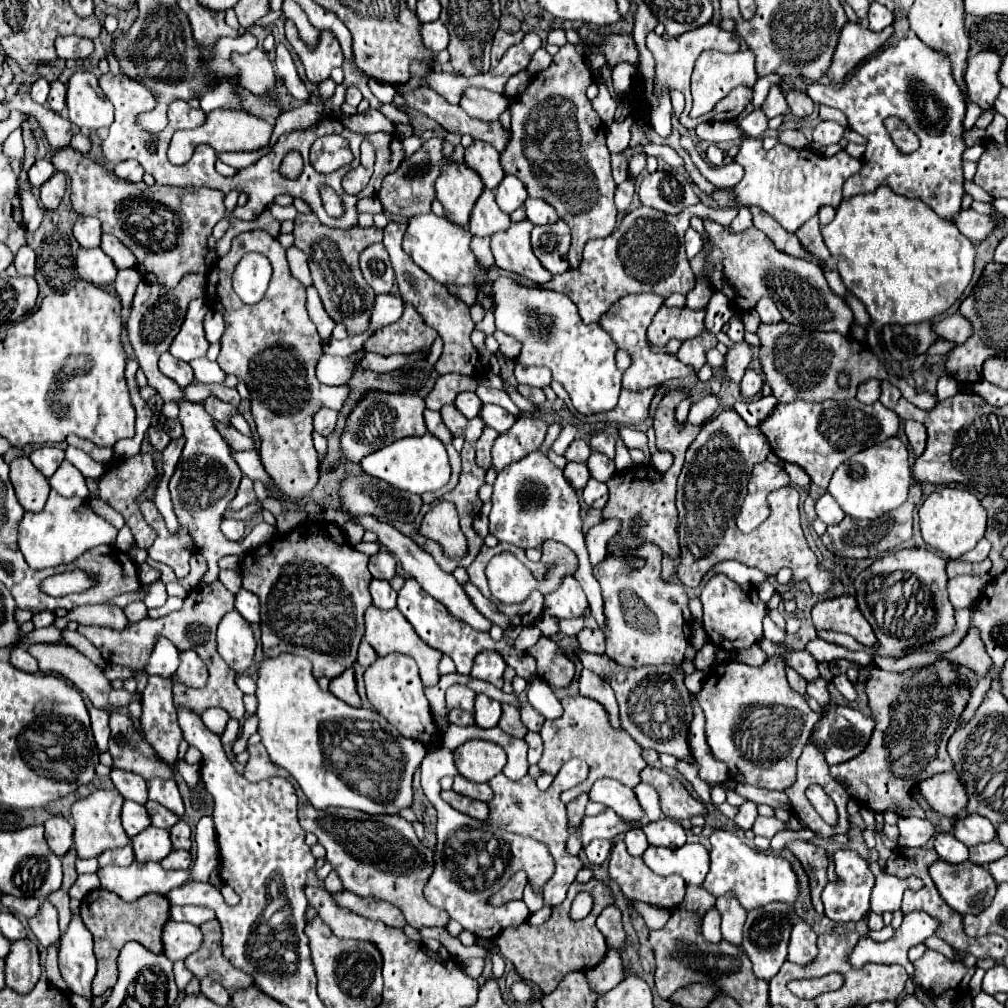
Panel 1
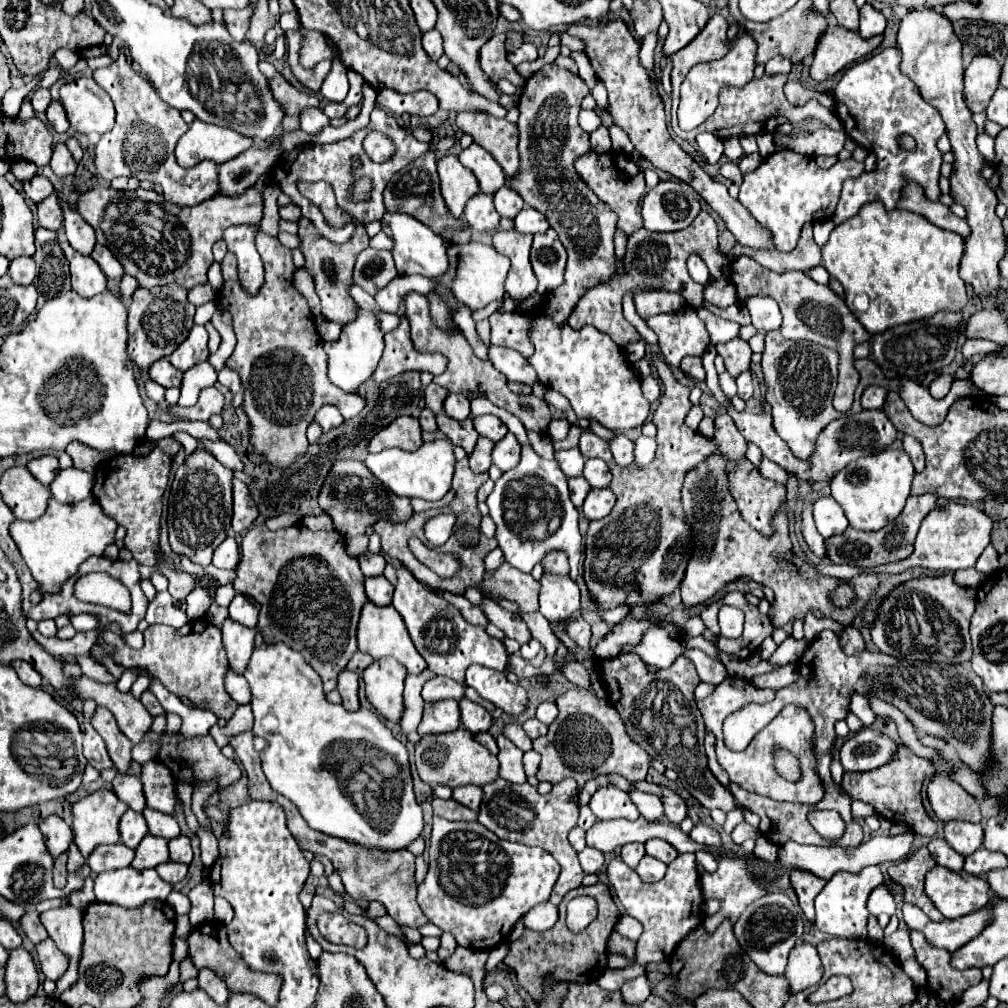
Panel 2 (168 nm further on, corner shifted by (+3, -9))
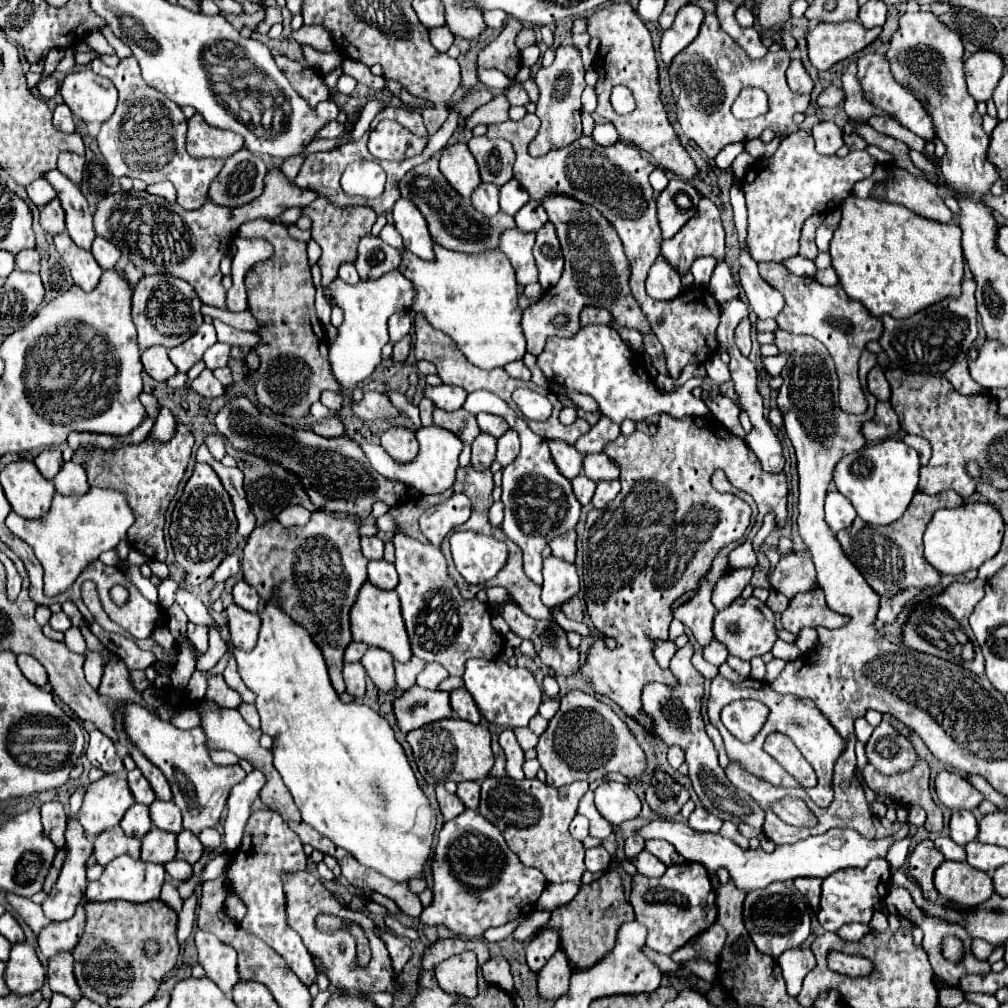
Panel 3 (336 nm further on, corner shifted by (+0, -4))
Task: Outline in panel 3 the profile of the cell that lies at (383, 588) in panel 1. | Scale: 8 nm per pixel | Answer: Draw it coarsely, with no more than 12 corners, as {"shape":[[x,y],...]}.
{"shape":[[368,563],[368,581],[380,589],[394,589],[398,573],[392,563]]}

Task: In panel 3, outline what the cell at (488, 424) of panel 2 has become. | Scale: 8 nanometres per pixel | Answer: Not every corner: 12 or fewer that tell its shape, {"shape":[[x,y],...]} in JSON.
{"shape":[[490,413],[476,415],[478,427],[492,435],[502,437],[508,423]]}

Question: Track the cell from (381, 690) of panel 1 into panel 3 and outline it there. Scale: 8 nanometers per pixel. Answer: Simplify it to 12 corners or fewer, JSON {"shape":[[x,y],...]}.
{"shape":[[368,647],[360,661],[380,691],[392,691],[394,663],[388,651]]}

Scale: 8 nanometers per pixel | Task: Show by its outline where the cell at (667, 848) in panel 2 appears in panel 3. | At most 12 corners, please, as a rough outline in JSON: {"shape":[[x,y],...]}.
{"shape":[[646,841],[646,851],[664,865],[680,865],[684,859],[666,841]]}

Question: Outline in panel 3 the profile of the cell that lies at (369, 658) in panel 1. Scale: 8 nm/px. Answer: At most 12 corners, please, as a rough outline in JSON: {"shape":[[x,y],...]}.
{"shape":[[366,643],[348,645],[344,661],[360,661],[368,649]]}

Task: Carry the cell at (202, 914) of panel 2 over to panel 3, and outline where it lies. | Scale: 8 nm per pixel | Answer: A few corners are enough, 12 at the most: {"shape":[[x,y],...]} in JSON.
{"shape":[[206,931],[196,947],[206,977],[230,995],[236,951]]}

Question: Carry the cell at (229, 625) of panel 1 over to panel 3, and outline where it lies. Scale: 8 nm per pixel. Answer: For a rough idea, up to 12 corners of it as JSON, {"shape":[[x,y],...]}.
{"shape":[[236,603],[226,609],[236,647],[252,651],[260,629],[258,613]]}

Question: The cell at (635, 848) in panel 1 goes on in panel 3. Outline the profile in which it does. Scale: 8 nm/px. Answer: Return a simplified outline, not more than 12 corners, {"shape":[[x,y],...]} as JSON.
{"shape":[[632,835],[624,841],[628,859],[636,857],[644,849],[644,839]]}

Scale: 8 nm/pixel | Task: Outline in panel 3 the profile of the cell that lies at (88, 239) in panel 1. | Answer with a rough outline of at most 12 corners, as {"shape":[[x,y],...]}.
{"shape":[[58,169],[46,179],[58,193],[66,213],[68,235],[90,249],[92,213],[80,187]]}

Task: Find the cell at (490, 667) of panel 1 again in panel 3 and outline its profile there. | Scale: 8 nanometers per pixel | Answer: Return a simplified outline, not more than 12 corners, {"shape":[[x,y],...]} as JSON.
{"shape":[[470,659],[464,687],[480,715],[526,727],[542,685],[526,667]]}

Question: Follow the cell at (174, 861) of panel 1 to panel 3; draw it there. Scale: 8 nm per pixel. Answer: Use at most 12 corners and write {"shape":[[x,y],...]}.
{"shape":[[184,861],[164,865],[166,873],[176,881],[192,877],[192,865]]}

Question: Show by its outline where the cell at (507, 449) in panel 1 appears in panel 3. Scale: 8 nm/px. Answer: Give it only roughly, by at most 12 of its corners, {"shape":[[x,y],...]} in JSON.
{"shape":[[508,431],[498,439],[496,461],[510,465],[520,451],[516,431]]}

